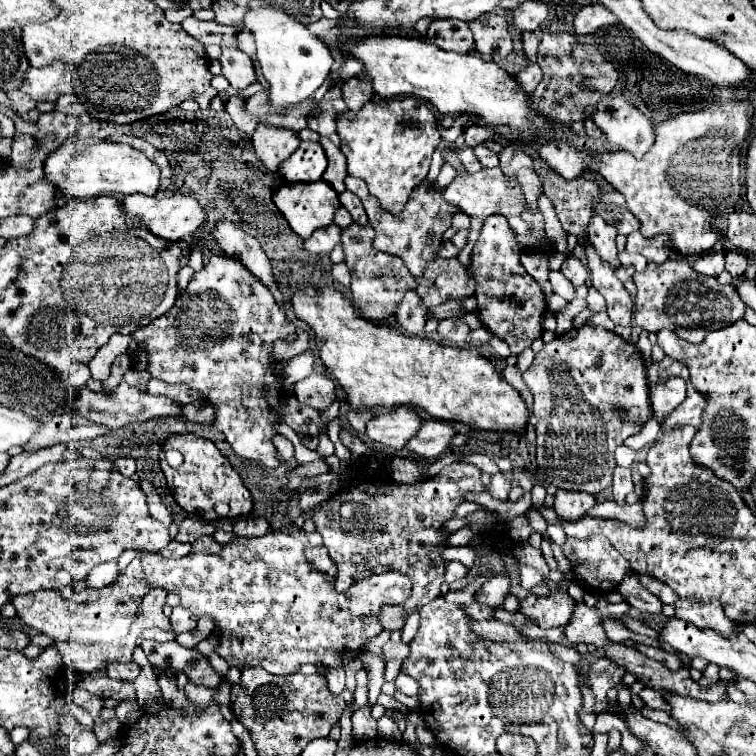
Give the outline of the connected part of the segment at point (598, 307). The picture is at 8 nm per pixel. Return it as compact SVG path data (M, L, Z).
M589 289L589 295L587 295L587 303L589 303L589 309L593 311L605 311L605 305L603 305L603 297L597 289Z

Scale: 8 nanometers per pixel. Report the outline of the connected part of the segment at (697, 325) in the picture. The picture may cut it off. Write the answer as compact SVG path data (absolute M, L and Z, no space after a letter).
M673 257L665 263L647 263L645 271L633 275L633 283L637 285L635 323L647 333L669 329L689 343L703 341L711 329L733 325L745 315L747 309L733 285L721 285L715 277L697 273L683 257Z

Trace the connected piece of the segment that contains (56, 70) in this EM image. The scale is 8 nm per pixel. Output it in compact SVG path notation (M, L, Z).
M53 61L45 67L29 67L23 93L35 101L57 101L59 95L71 93L71 69L63 61Z

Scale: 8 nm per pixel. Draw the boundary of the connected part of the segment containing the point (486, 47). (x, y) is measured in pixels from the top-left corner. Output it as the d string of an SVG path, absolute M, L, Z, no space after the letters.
M505 9L487 13L487 19L487 25L477 25L477 21L469 23L475 39L475 49L487 57L507 57L513 51L513 39L507 27Z

